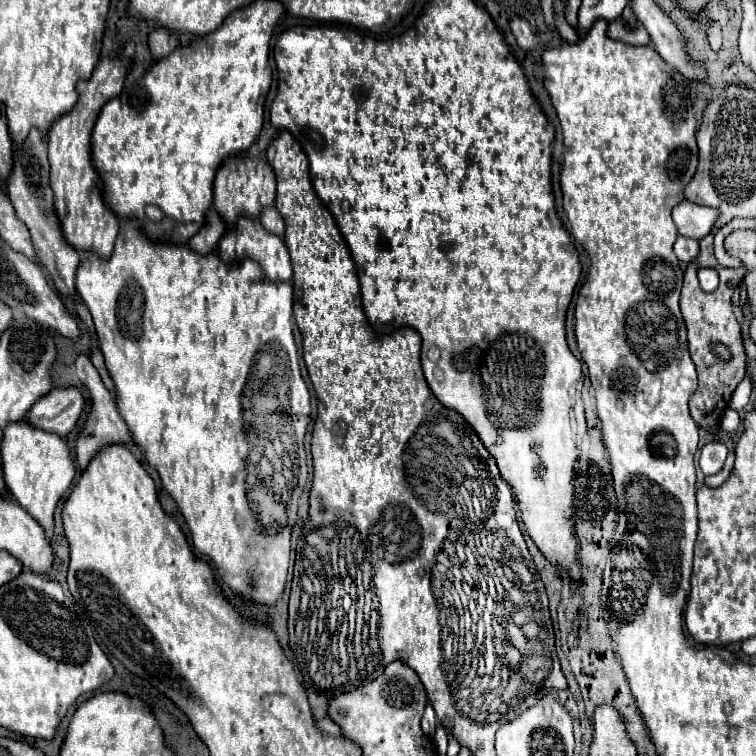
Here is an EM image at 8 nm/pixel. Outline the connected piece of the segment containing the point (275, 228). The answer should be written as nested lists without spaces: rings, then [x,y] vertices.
[[[275,206],[265,208],[265,210],[261,212],[259,220],[263,222],[263,226],[265,226],[267,230],[271,230],[271,232],[281,234],[281,236],[283,236],[283,232],[285,232],[285,222],[283,222],[283,218],[281,218],[281,214],[277,212],[277,208],[275,208]]]

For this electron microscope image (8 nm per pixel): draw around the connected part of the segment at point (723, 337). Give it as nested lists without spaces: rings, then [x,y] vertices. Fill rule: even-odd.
[[[711,232],[705,238],[701,238],[699,244],[701,244],[701,252],[699,252],[697,262],[687,266],[687,270],[685,270],[685,280],[683,280],[683,290],[681,290],[681,314],[687,324],[689,352],[691,352],[691,358],[695,362],[695,368],[699,374],[697,392],[689,398],[691,416],[699,426],[713,428],[719,424],[725,408],[729,406],[735,386],[743,380],[743,374],[745,374],[745,348],[741,342],[741,326],[735,320],[735,314],[731,308],[731,296],[733,296],[735,288],[739,286],[739,282],[743,280],[745,270],[743,268],[723,268],[717,262],[717,258],[713,254],[713,234]],[[703,266],[713,266],[719,272],[719,286],[715,292],[703,292],[699,286],[697,270]],[[713,342],[721,342],[721,344],[725,342],[725,346],[733,352],[733,358],[725,364],[719,362],[709,348]]]

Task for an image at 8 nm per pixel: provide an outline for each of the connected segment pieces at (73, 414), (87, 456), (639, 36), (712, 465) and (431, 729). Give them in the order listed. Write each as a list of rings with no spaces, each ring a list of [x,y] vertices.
[[[55,388],[29,410],[27,418],[45,432],[67,436],[77,426],[83,408],[85,394],[79,388]]]
[[[79,356],[77,358],[77,376],[79,380],[83,382],[83,388],[91,394],[93,398],[93,410],[83,426],[83,430],[79,432],[77,436],[77,444],[75,444],[75,454],[77,454],[77,464],[81,470],[85,470],[89,466],[89,462],[95,458],[95,454],[99,454],[105,446],[111,446],[111,444],[125,444],[125,446],[131,446],[133,444],[133,436],[125,424],[125,420],[121,420],[119,416],[119,410],[117,410],[117,404],[113,400],[113,396],[109,394],[109,390],[103,386],[101,378],[99,378],[99,372],[95,370],[95,366],[91,364],[91,360],[87,356]]]
[[[631,8],[623,10],[623,14],[619,18],[609,22],[607,36],[613,38],[613,40],[621,40],[625,44],[631,44],[631,46],[647,46],[647,44],[651,44],[651,38],[647,34],[645,26],[637,20],[637,16],[633,14]]]
[[[709,442],[701,450],[699,466],[703,474],[717,474],[723,468],[723,462],[727,458],[727,446],[723,442]]]
[[[427,702],[425,714],[423,714],[423,718],[421,718],[421,728],[423,728],[423,732],[425,732],[427,736],[433,736],[433,734],[435,734],[435,726],[437,726],[437,716],[435,716],[433,706]]]

